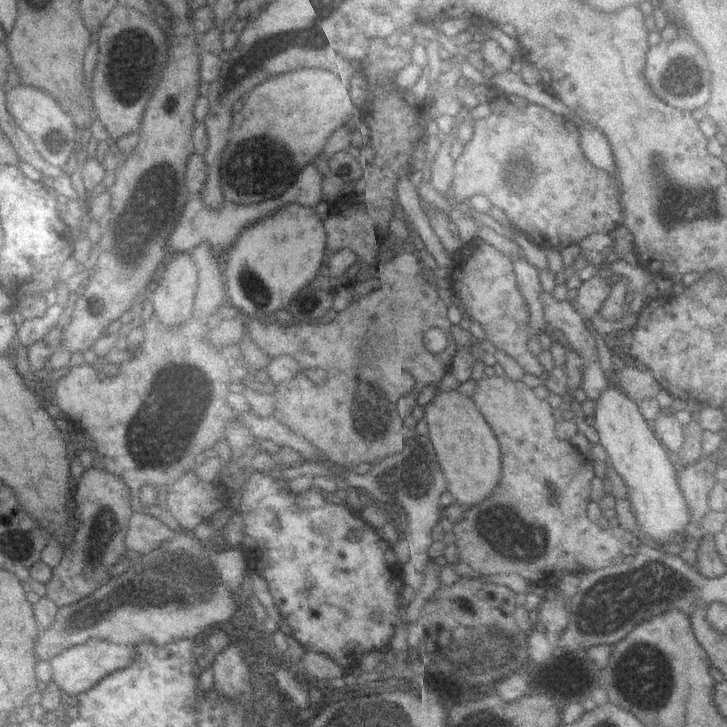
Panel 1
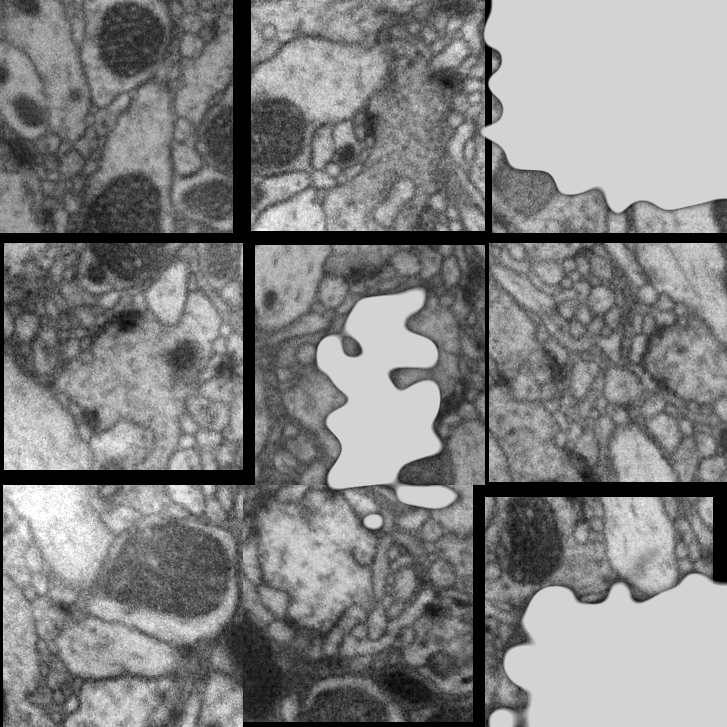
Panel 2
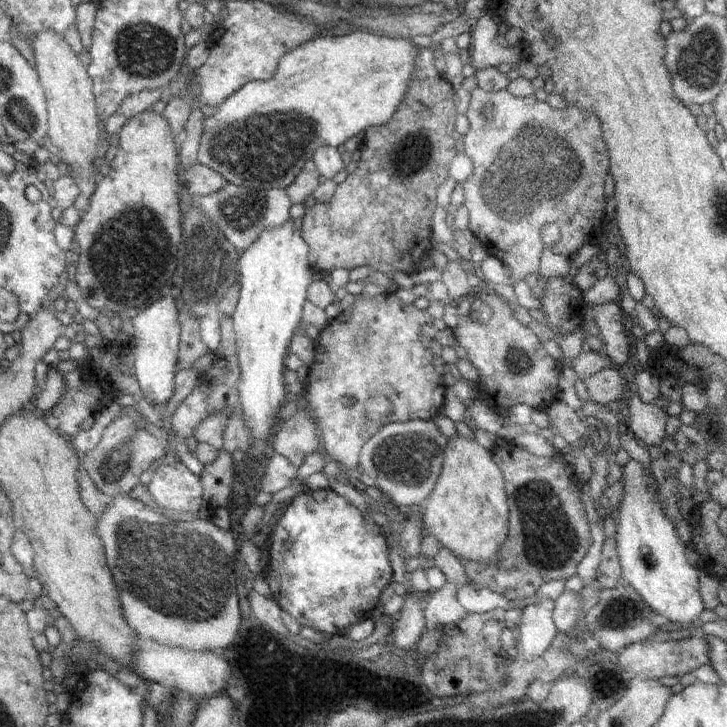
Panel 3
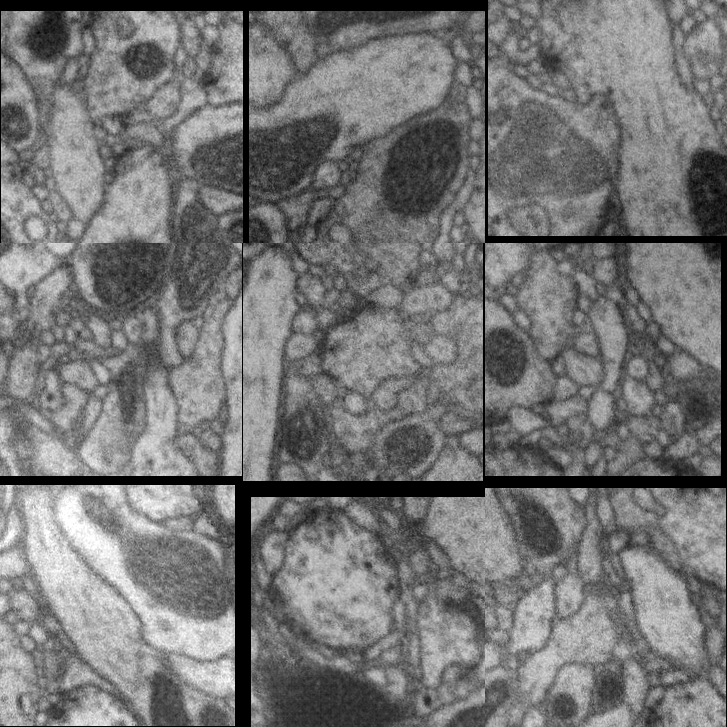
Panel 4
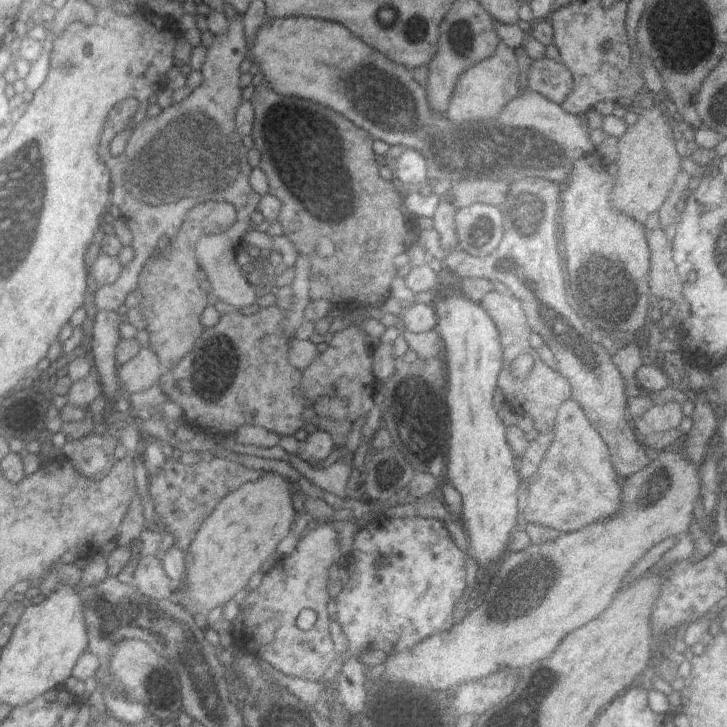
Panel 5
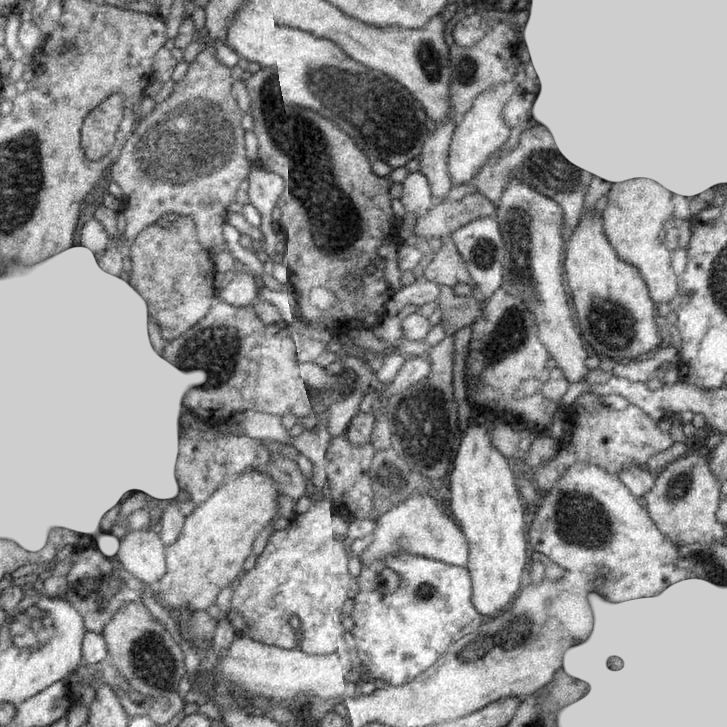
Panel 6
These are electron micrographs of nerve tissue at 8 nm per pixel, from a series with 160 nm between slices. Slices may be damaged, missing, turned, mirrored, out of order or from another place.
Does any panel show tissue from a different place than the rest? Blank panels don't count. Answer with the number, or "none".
none

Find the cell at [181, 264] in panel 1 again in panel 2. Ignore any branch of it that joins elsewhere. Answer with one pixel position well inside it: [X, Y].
[166, 298]

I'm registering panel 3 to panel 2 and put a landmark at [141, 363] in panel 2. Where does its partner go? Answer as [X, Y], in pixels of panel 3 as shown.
[137, 378]

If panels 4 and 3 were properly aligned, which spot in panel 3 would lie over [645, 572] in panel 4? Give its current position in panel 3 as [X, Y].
[647, 569]

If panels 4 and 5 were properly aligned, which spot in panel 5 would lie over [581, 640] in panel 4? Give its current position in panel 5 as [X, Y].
[143, 637]

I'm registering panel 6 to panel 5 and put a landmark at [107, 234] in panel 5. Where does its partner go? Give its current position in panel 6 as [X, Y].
[106, 215]

